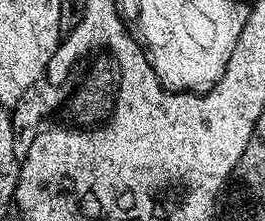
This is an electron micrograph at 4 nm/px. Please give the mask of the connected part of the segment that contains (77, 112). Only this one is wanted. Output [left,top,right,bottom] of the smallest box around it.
[45,43,123,135]

